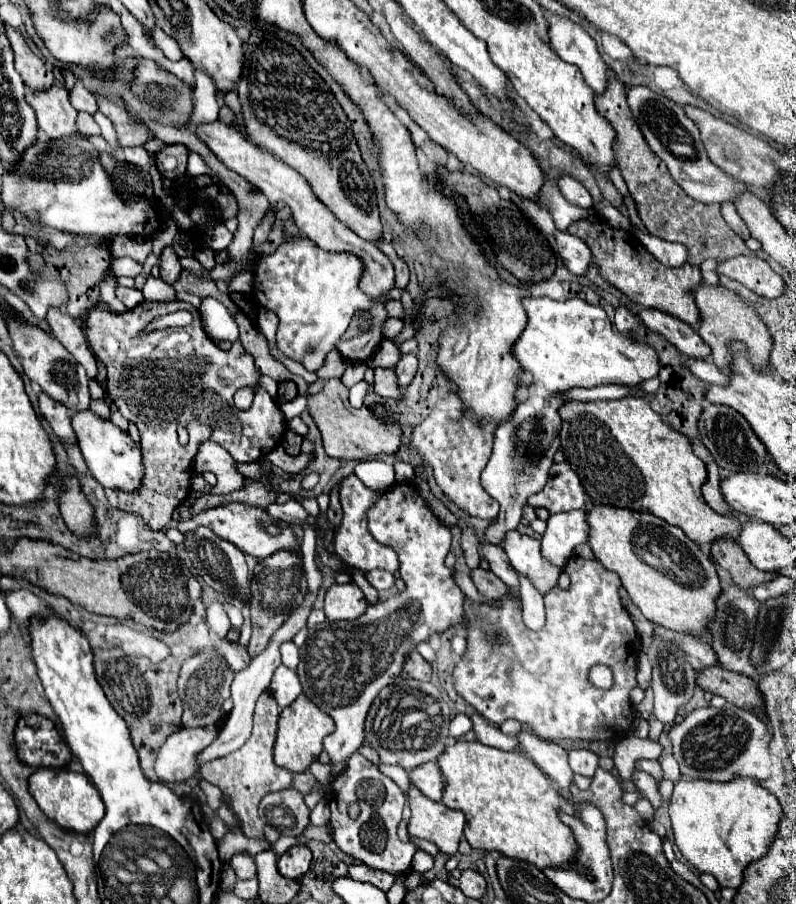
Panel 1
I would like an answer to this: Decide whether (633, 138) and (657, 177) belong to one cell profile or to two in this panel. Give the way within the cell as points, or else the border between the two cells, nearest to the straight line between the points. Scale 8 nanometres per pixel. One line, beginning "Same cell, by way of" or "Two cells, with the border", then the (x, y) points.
Same cell, by way of (644, 157)

